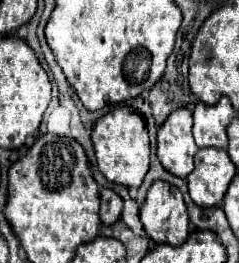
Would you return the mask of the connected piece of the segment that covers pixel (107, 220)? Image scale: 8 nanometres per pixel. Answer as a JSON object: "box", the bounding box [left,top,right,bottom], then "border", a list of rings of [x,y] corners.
{"box":[99,189,123,225],"border":[[[103,189],[101,191],[101,207],[99,207],[101,223],[103,225],[113,225],[119,219],[121,209],[123,209],[121,197],[115,191],[111,191],[111,189]]]}

